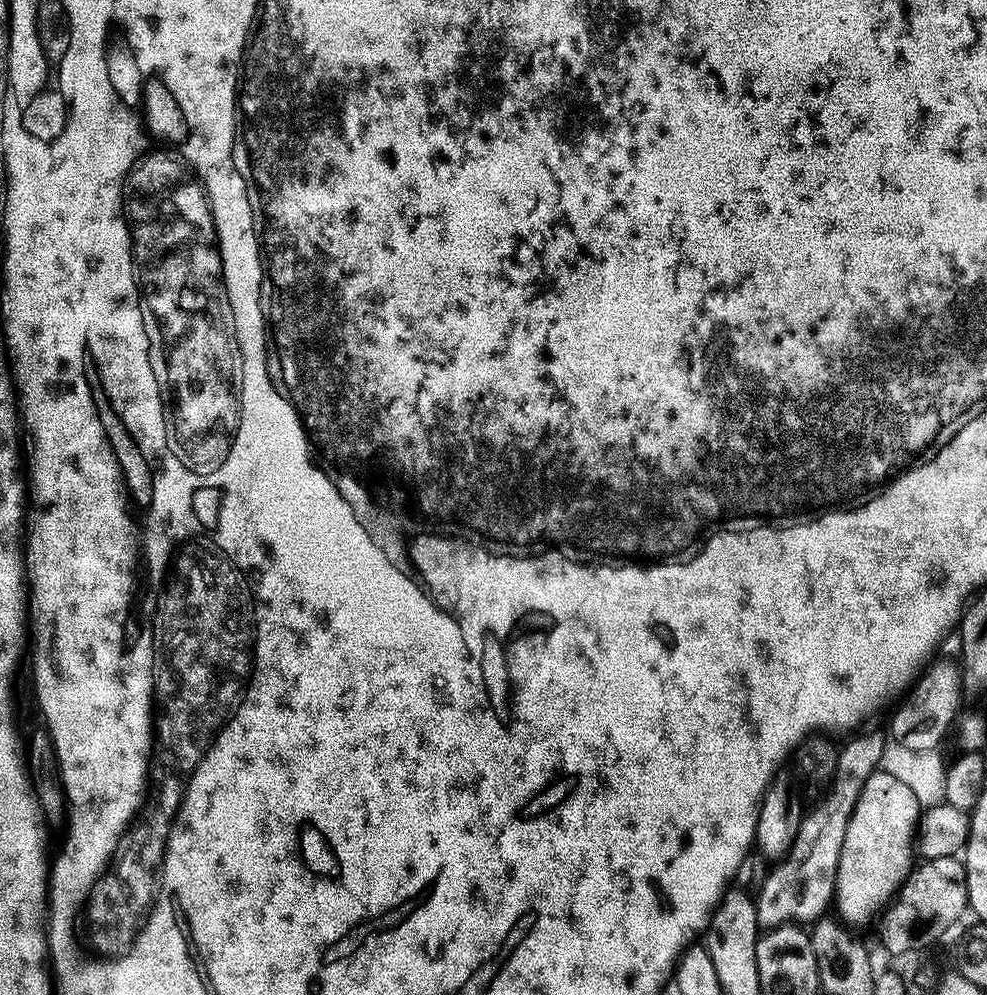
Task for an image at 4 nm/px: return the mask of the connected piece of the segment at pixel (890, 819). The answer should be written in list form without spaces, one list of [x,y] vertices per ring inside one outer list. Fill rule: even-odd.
[[[884,771],[873,772],[872,777],[862,786],[862,794],[854,806],[854,814],[846,826],[846,838],[842,838],[842,854],[838,858],[836,894],[834,908],[845,925],[868,924],[876,915],[879,917],[892,904],[894,897],[911,875],[914,867],[914,845],[918,840],[918,825],[922,809],[912,790],[905,783]]]

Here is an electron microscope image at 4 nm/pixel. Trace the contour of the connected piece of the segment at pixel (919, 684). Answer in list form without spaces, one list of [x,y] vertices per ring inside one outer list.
[[[942,660],[935,664],[933,663],[917,679],[914,687],[907,693],[906,699],[899,705],[901,708],[897,710],[892,718],[891,739],[901,743],[902,746],[906,746],[907,749],[932,751],[939,749],[941,747],[940,743],[947,738],[948,731],[952,728],[952,723],[954,723],[954,728],[958,717],[961,715],[959,663],[952,661],[951,664],[948,660]]]

